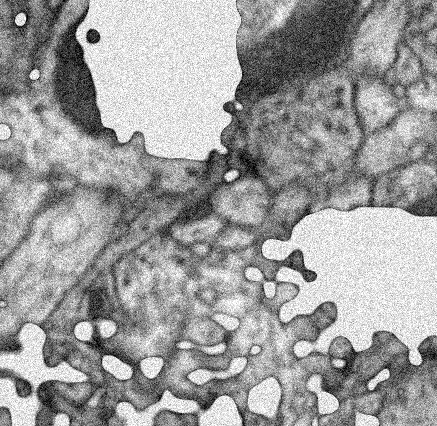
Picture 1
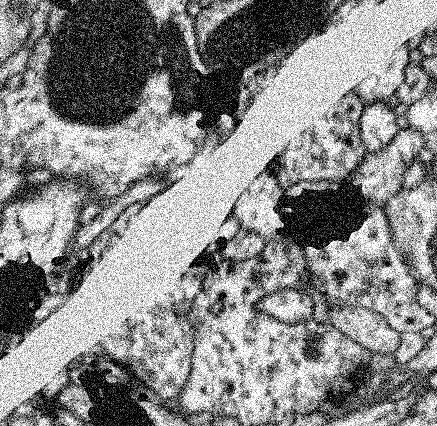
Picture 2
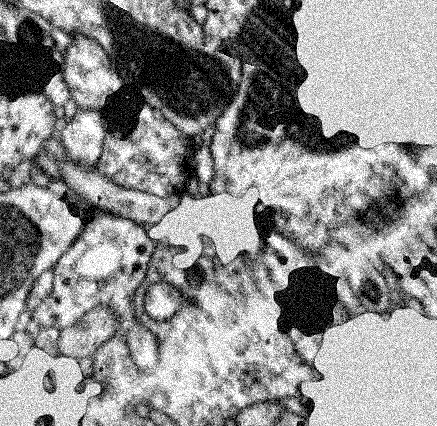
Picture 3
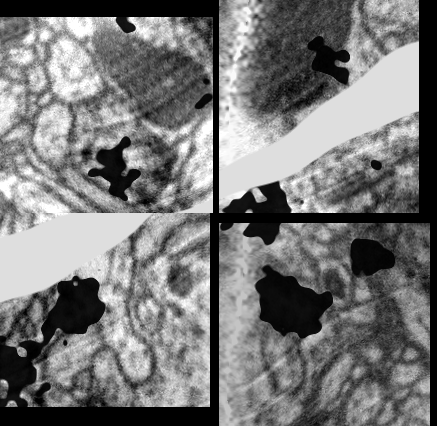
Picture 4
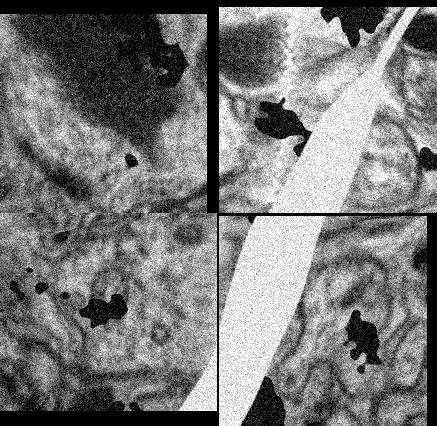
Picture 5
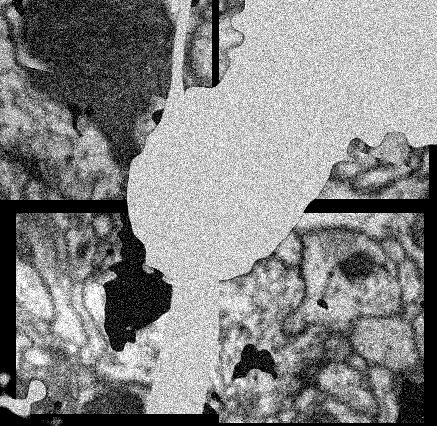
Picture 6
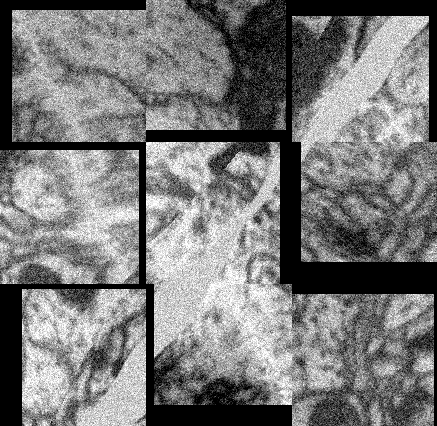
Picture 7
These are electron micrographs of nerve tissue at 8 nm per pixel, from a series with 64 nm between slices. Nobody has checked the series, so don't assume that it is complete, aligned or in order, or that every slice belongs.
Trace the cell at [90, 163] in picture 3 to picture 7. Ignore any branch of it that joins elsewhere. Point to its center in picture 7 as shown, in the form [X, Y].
[34, 193]

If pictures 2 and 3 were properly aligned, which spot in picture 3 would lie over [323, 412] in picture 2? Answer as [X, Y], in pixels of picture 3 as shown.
[148, 405]

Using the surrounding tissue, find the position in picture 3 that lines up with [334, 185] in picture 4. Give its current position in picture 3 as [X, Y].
[361, 208]

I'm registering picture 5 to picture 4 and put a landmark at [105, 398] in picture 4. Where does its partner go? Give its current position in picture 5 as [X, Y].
[319, 409]

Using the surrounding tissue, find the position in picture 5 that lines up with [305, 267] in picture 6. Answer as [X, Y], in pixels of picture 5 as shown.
[306, 305]

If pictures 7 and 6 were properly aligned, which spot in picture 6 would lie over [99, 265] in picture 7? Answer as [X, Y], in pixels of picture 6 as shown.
[309, 246]

